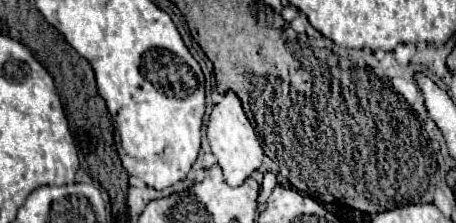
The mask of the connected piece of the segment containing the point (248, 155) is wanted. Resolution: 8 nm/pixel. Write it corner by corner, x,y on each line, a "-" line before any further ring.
227,91
223,95
221,103
217,103
213,107
209,121
207,121
207,141
211,145
213,155
217,157
219,167
223,169
225,181
233,187
243,183
263,163
263,147
261,147
261,143
255,135
255,129
251,127
247,115
239,103
239,97
233,91

